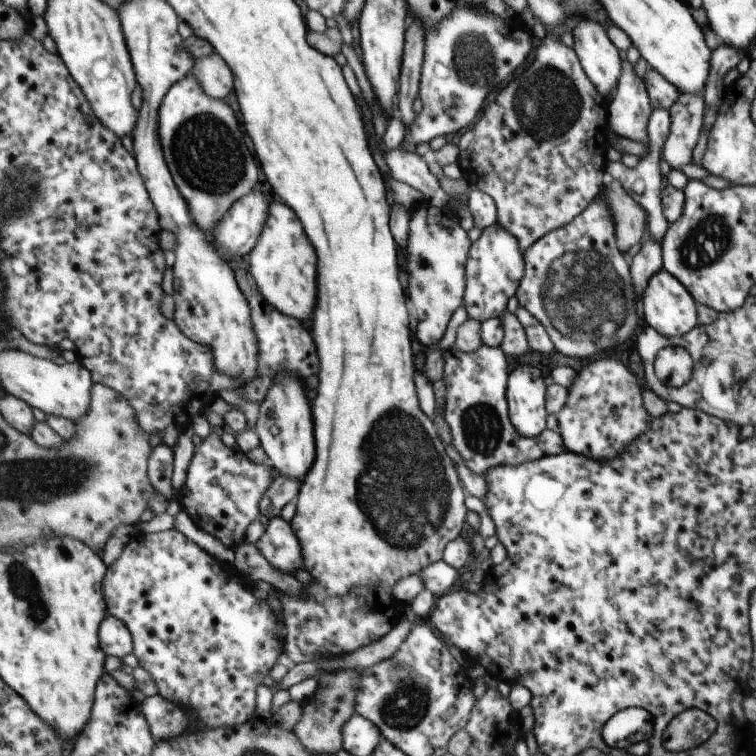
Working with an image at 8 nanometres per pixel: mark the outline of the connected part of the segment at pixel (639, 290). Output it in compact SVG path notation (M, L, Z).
M645 238L641 242L641 250L631 260L631 282L635 288L635 296L641 298L647 282L663 268L663 250L661 242L653 238Z

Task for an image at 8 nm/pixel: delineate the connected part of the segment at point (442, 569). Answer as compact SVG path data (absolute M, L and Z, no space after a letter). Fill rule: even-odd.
M443 560L441 562L433 562L431 566L425 566L419 572L425 590L429 590L435 598L441 598L443 594L449 594L453 588L459 588L459 574L461 572L453 570Z

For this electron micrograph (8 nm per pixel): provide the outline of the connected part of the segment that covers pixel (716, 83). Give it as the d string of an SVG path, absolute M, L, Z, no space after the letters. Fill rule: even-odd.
M721 44L715 48L715 52L711 54L711 76L707 78L707 86L703 88L703 98L705 98L705 114L703 114L703 128L709 132L711 124L717 118L717 108L723 102L723 94L725 94L725 86L723 86L723 74L731 72L731 68L735 68L747 52L737 50L729 44Z

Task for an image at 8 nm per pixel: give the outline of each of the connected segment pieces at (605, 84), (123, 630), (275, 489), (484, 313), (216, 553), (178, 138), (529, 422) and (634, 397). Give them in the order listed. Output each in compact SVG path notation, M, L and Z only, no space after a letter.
M581 20L573 28L573 50L581 58L581 66L587 78L597 86L601 94L613 92L621 72L617 48L609 42L605 30L593 20Z
M107 616L101 626L99 640L103 650L107 650L107 656L117 656L119 660L125 660L135 652L135 636L131 634L131 628L117 616Z
M281 476L273 482L271 490L267 490L267 496L261 502L261 512L267 520L273 520L283 514L285 506L295 500L299 494L299 480L293 476Z
M489 226L483 230L481 238L475 240L467 254L465 264L465 294L463 304L469 318L477 322L487 322L491 318L499 318L505 312L505 304L511 296L515 296L519 282L525 272L525 258L519 248L519 240L505 230L503 226Z
M179 510L179 514L175 514L175 530L179 530L189 540L193 540L195 544L199 544L205 552L209 552L219 562L225 562L225 564L235 566L235 552L231 548L225 548L221 544L221 540L213 538L211 534L203 532L201 528L197 528L195 522L189 518L189 514L185 510Z
M189 74L187 78L183 78L183 82L179 82L179 84L175 84L175 86L171 88L171 92L167 94L167 98L165 98L165 102L163 102L163 108L161 108L161 136L163 136L163 152L165 152L165 156L167 156L167 164L171 166L171 174L175 176L175 182L179 184L179 190L183 192L183 196L187 198L187 202L189 202L189 206L191 206L191 216L193 216L195 222L203 228L203 232L209 236L209 240L215 242L211 236L215 234L215 230L219 228L219 224L223 222L223 218L231 212L231 208L235 206L235 202L237 202L239 198L243 198L243 196L247 196L247 194L253 192L253 188L255 188L255 184L257 184L257 180L259 180L259 176L261 176L259 164L255 162L255 158L253 158L249 146L245 144L245 134L241 132L241 124L237 122L237 114L233 112L233 108L231 108L225 100L215 100L215 98L211 98L211 94L207 94L205 88L203 88L203 84L199 82L197 74Z
M515 364L507 382L507 404L511 408L511 424L521 436L535 438L545 430L545 372L529 366Z
M603 354L601 360L591 360L581 372L577 372L565 408L555 418L565 450L599 462L613 460L633 440L643 436L651 424L649 412L641 406L641 390L633 374L621 364L621 358L613 358L613 354Z

